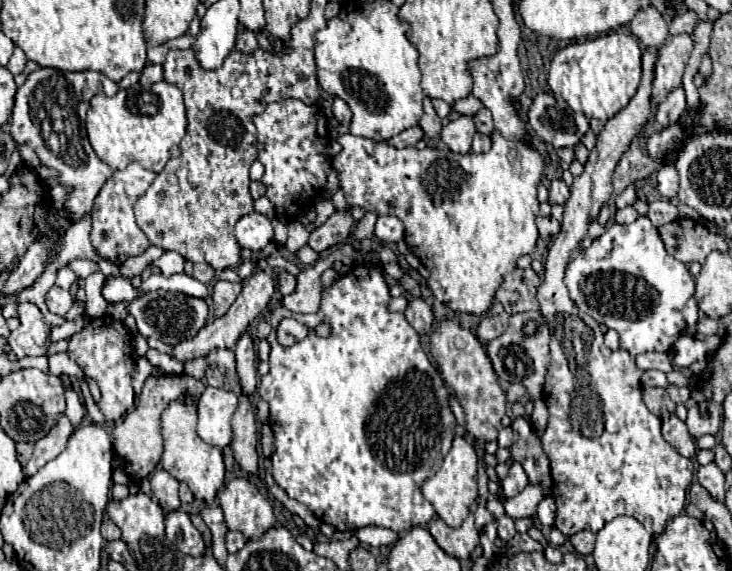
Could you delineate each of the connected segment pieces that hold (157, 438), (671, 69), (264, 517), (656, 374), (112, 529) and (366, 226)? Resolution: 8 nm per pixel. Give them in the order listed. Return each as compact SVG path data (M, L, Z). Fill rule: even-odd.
M159 375L159 377L149 377L145 381L143 393L139 397L135 411L129 413L123 419L123 423L113 429L113 449L115 449L115 455L123 461L123 471L129 477L137 481L149 477L161 459L161 453L163 453L163 437L161 437L161 423L159 423L161 411L181 393L199 397L203 389L205 385L199 379L193 379L189 375Z
M687 33L671 37L657 51L657 63L655 63L653 85L651 85L653 89L651 101L655 105L665 101L665 95L669 95L673 87L681 87L681 77L683 77L691 51L693 51L693 39Z
M235 477L219 491L219 505L231 531L241 531L245 539L259 539L273 527L275 515L271 503L247 479Z
M643 371L641 383L651 385L651 387L665 387L667 379L665 379L665 373L661 373L661 371Z
M109 519L109 521L105 521L105 523L101 525L101 535L103 535L103 539L113 541L113 539L119 539L119 537L121 537L121 531L119 531L119 527Z
M367 213L367 215L357 223L357 227L355 227L355 231L353 231L353 239L355 239L355 241L361 241L361 239L373 237L375 221L377 221L377 215L375 215L375 213Z

